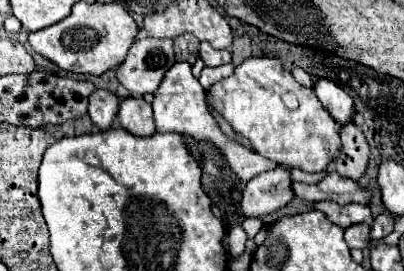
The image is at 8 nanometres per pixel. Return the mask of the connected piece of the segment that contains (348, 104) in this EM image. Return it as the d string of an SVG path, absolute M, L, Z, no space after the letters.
M325 78L317 80L315 94L321 100L321 104L327 108L327 112L335 118L337 124L345 126L353 122L353 98L345 90L341 90L335 82Z

